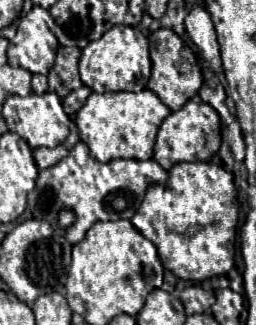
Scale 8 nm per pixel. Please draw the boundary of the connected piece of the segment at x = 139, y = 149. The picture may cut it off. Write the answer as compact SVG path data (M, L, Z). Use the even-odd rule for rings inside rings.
M143 89L139 93L103 93L103 95L91 93L85 105L77 111L75 123L81 139L89 145L91 155L97 161L101 163L113 159L141 161L153 157L157 129L169 113L171 111L149 89Z

